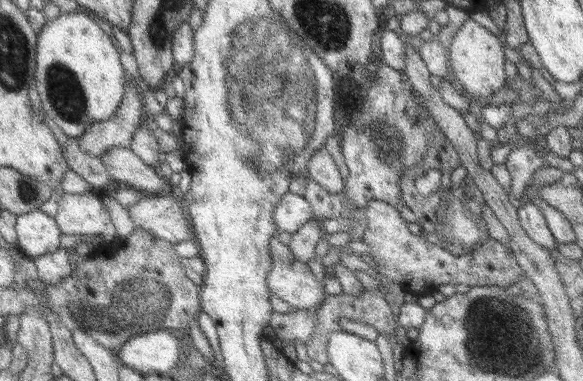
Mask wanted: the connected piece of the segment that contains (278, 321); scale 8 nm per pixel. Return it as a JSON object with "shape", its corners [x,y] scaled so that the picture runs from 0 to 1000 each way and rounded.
{"shape":[[[504,814],[492,824],[467,819],[460,853],[472,890],[482,903],[499,903],[509,892],[523,900],[535,877],[540,824],[527,824],[523,816]]]}

